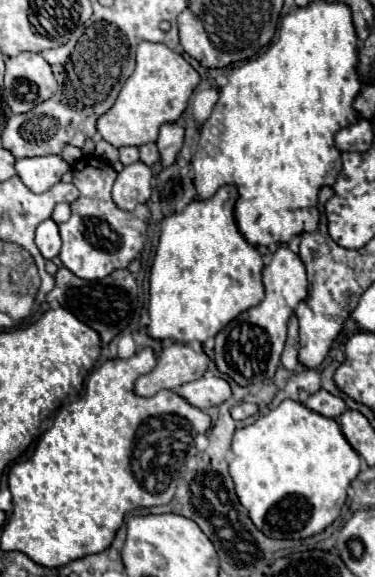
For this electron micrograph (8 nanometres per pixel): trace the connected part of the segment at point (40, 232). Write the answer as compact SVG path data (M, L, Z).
M53 219L43 221L37 231L35 231L35 245L39 247L41 255L45 259L53 259L59 253L61 247L61 237L59 237L59 229L53 223Z

